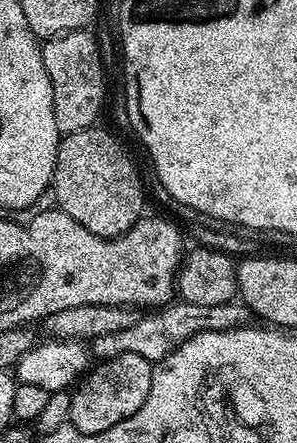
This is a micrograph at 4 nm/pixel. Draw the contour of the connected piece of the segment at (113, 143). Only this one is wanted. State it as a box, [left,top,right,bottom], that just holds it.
[51,125,145,239]

